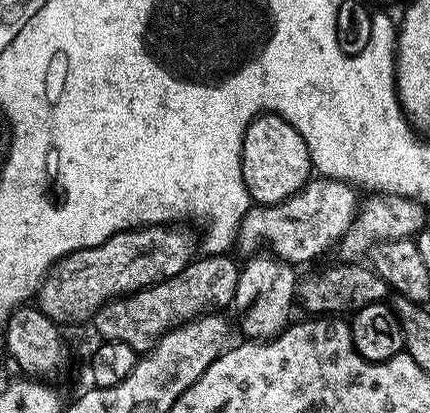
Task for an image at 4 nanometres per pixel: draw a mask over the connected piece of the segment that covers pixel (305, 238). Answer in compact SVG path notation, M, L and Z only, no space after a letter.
M322 176L310 179L286 201L250 208L248 215L237 226L236 248L241 248L245 255L253 255L264 247L274 257L280 257L294 267L301 267L304 261L313 261L332 245L334 248L344 237L357 217L357 193L358 190L347 181Z

